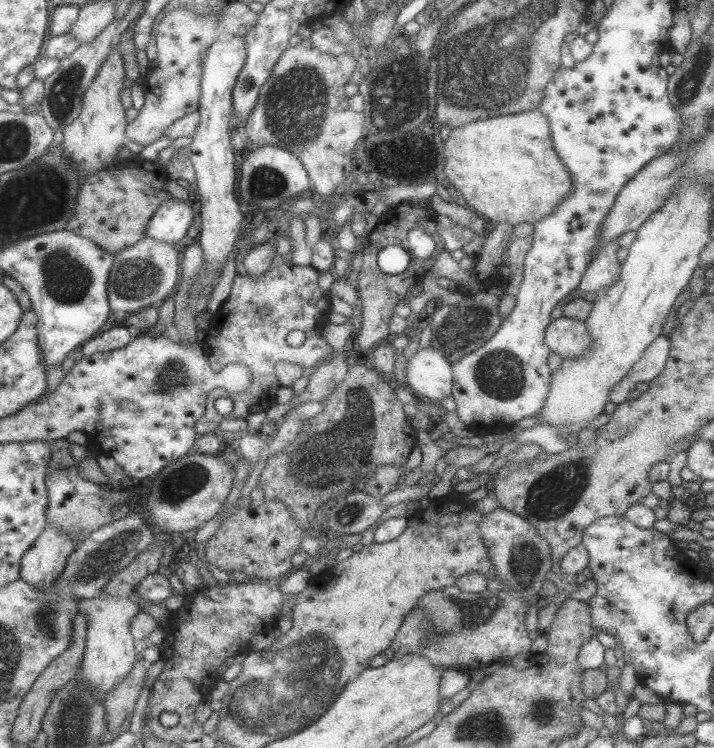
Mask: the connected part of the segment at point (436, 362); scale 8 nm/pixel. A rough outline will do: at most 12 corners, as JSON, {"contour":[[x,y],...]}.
{"contour":[[441,350],[407,361],[415,396],[438,404],[453,395],[453,363]]}

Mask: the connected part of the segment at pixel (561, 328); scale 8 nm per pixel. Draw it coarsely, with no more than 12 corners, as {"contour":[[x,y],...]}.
{"contour":[[562,317],[546,328],[545,342],[563,359],[588,353],[584,321]]}

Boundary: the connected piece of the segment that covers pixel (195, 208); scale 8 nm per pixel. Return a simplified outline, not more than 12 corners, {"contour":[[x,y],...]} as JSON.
{"contour":[[170,197],[148,224],[148,238],[181,244],[200,217],[197,200]]}

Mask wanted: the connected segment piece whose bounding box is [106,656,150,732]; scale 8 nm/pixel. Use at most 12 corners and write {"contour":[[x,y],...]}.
{"contour":[[142,656],[107,700],[110,732],[120,731],[148,691]]}

